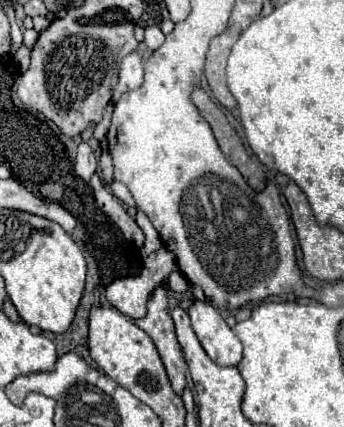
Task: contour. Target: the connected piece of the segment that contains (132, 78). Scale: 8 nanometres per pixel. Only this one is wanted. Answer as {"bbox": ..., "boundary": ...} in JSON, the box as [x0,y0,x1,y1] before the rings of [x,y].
{"bbox":[117,53,143,93],"boundary":[[[129,53],[121,61],[117,93],[125,93],[125,91],[131,91],[131,89],[137,89],[141,83],[143,83],[143,59],[137,53]]]}

